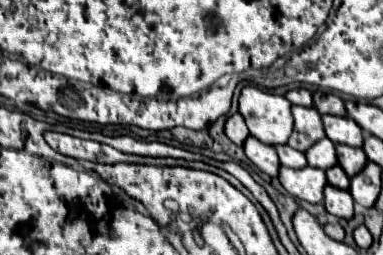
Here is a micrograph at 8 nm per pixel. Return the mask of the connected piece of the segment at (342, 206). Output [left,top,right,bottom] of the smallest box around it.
[323,185,353,219]

